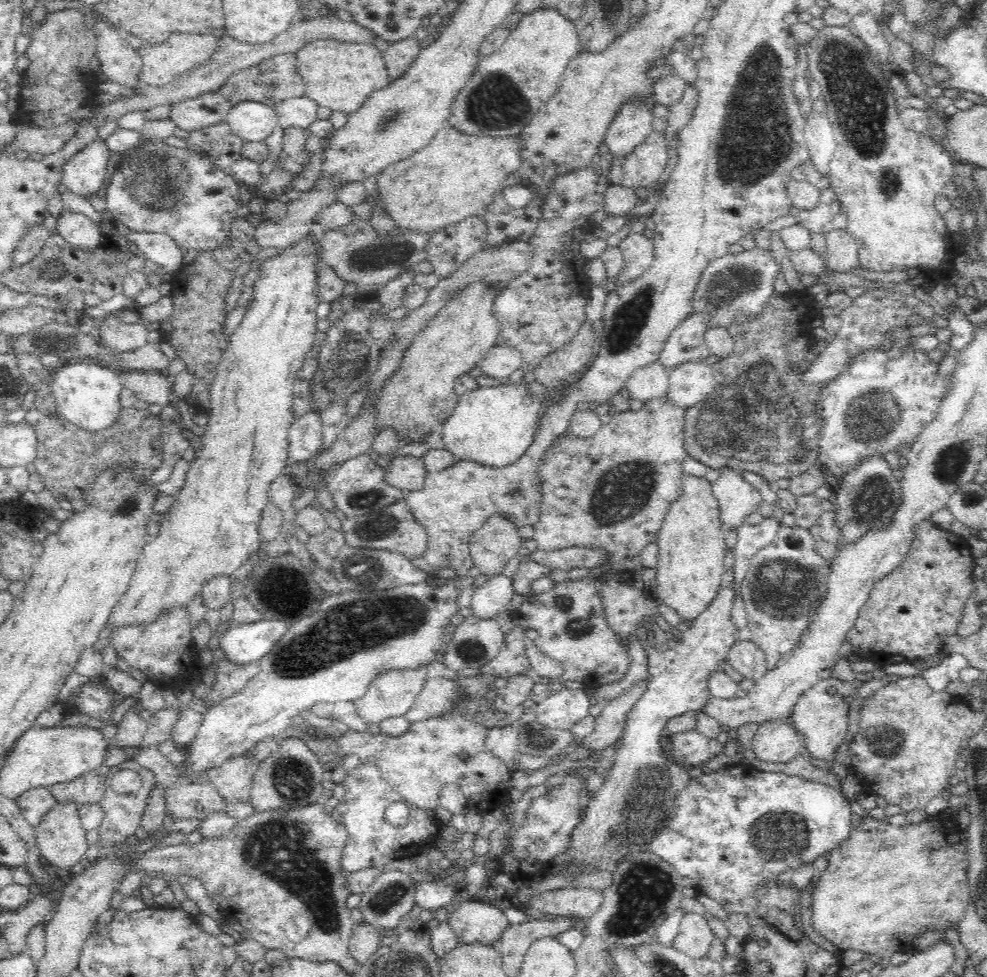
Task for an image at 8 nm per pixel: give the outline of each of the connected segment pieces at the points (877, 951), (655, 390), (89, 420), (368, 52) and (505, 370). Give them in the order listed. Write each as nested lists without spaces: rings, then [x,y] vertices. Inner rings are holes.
[[[938,813],[933,818],[927,818],[919,824],[909,824],[906,826],[892,826],[887,821],[876,820],[869,814],[862,817],[862,821],[858,826],[852,827],[850,834],[829,853],[827,869],[820,875],[820,879],[816,883],[814,892],[812,893],[812,918],[813,928],[819,935],[822,935],[830,943],[834,944],[838,949],[845,951],[849,948],[860,950],[860,952],[869,952],[877,956],[884,956],[886,960],[898,952],[904,946],[913,945],[912,940],[916,936],[920,936],[926,930],[936,930],[944,934],[948,928],[959,928],[962,920],[965,918],[966,911],[969,910],[971,904],[971,891],[969,886],[969,866],[971,859],[969,858],[968,833],[966,829],[960,829],[955,822],[950,819],[942,818],[943,813]]]
[[[658,360],[644,368],[636,370],[629,378],[626,388],[630,398],[643,403],[654,401],[667,395],[669,374],[661,367]]]
[[[69,361],[59,365],[51,390],[58,412],[66,422],[83,431],[102,432],[113,428],[121,418],[123,405],[121,393],[124,384],[121,375],[113,367],[97,361]]]
[[[316,39],[302,45],[295,55],[296,70],[306,85],[305,95],[332,111],[354,112],[374,90],[382,90],[391,82],[382,53],[372,45]]]
[[[510,346],[491,348],[477,366],[482,374],[490,378],[510,378],[512,373],[521,368],[521,352]]]

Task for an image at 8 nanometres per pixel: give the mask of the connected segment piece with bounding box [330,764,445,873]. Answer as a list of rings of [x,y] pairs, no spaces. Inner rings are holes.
[[[360,764],[343,778],[341,783],[345,789],[345,796],[336,808],[330,811],[334,820],[342,823],[348,829],[348,840],[342,855],[341,864],[347,873],[377,868],[390,864],[392,860],[402,860],[420,855],[422,852],[436,848],[436,840],[440,838],[440,828],[445,823],[443,813],[432,812],[413,805],[412,822],[406,825],[392,825],[384,815],[384,811],[395,802],[406,803],[404,797],[398,794],[390,783],[386,782],[375,766]]]

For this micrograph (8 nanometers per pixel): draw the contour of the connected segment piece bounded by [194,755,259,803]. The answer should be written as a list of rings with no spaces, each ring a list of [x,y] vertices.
[[[244,755],[234,756],[218,768],[196,776],[194,782],[212,783],[229,803],[249,802],[253,778],[259,764]]]

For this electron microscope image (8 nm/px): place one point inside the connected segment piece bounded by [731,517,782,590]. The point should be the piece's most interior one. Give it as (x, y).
(750, 539)

